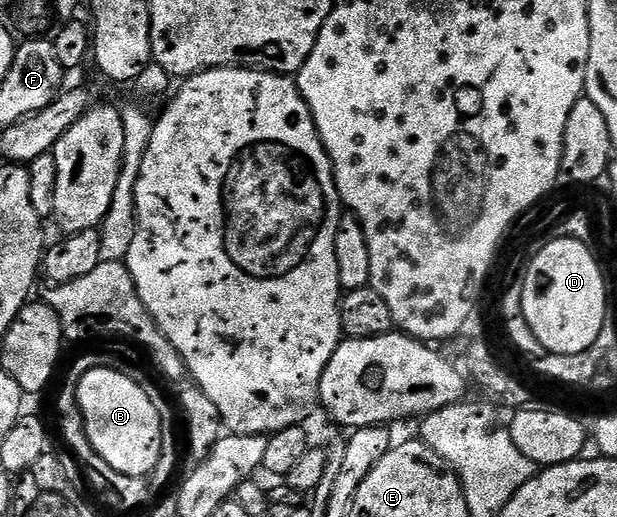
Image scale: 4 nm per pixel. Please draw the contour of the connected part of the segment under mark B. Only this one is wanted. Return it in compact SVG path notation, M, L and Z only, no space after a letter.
M110 367L83 373L77 385L77 409L85 424L85 436L111 469L127 477L145 479L152 476L161 460L163 429L159 429L159 413L151 405L147 393L139 389L132 375L124 375Z

